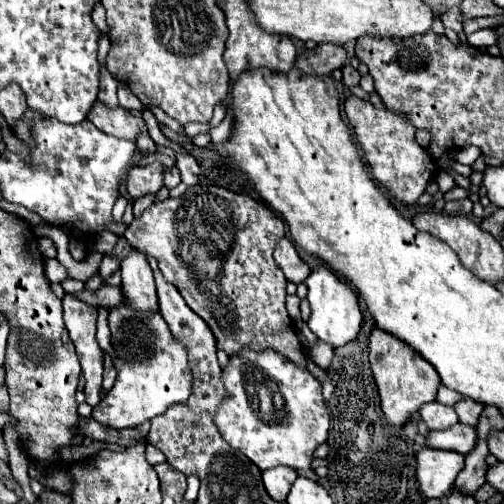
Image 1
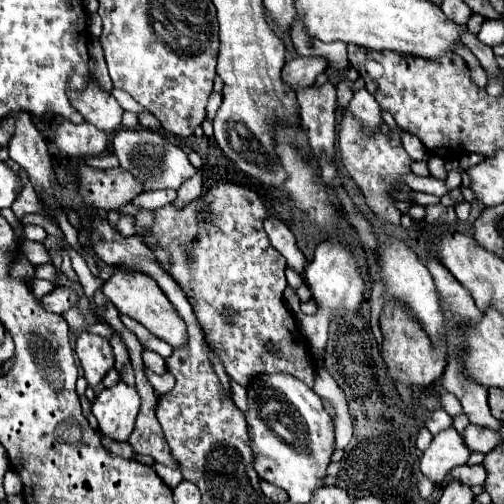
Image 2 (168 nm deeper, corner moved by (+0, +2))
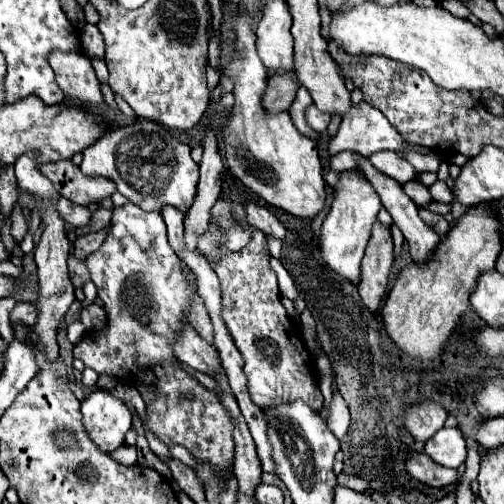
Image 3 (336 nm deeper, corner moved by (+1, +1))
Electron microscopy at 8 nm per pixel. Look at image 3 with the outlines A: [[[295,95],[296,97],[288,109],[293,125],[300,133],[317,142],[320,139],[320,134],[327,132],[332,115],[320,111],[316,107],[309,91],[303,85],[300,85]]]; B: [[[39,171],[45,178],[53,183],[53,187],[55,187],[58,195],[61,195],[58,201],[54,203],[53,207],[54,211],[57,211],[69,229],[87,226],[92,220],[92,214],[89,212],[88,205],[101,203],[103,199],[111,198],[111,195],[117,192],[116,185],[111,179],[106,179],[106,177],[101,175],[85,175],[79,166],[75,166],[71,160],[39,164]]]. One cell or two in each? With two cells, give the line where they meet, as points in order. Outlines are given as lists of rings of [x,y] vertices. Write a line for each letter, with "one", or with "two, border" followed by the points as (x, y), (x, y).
A: two, border (313, 104), (305, 110), (305, 121), (319, 134)
B: two, border (61, 197), (67, 198), (75, 204), (87, 207)

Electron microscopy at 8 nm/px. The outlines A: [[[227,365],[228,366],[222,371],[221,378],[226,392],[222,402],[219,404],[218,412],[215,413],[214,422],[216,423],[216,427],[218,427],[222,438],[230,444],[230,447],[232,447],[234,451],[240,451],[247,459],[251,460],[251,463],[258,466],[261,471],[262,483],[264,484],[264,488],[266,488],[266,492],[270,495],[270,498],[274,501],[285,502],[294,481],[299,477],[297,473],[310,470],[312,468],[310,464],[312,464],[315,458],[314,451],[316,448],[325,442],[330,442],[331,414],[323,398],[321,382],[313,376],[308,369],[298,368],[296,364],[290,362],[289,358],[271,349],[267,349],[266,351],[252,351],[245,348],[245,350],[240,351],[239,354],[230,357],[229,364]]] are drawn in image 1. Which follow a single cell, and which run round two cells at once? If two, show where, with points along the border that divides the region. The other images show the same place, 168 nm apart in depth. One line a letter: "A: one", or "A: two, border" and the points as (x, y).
A: two, border (297, 472), (288, 465), (275, 465), (261, 473)

